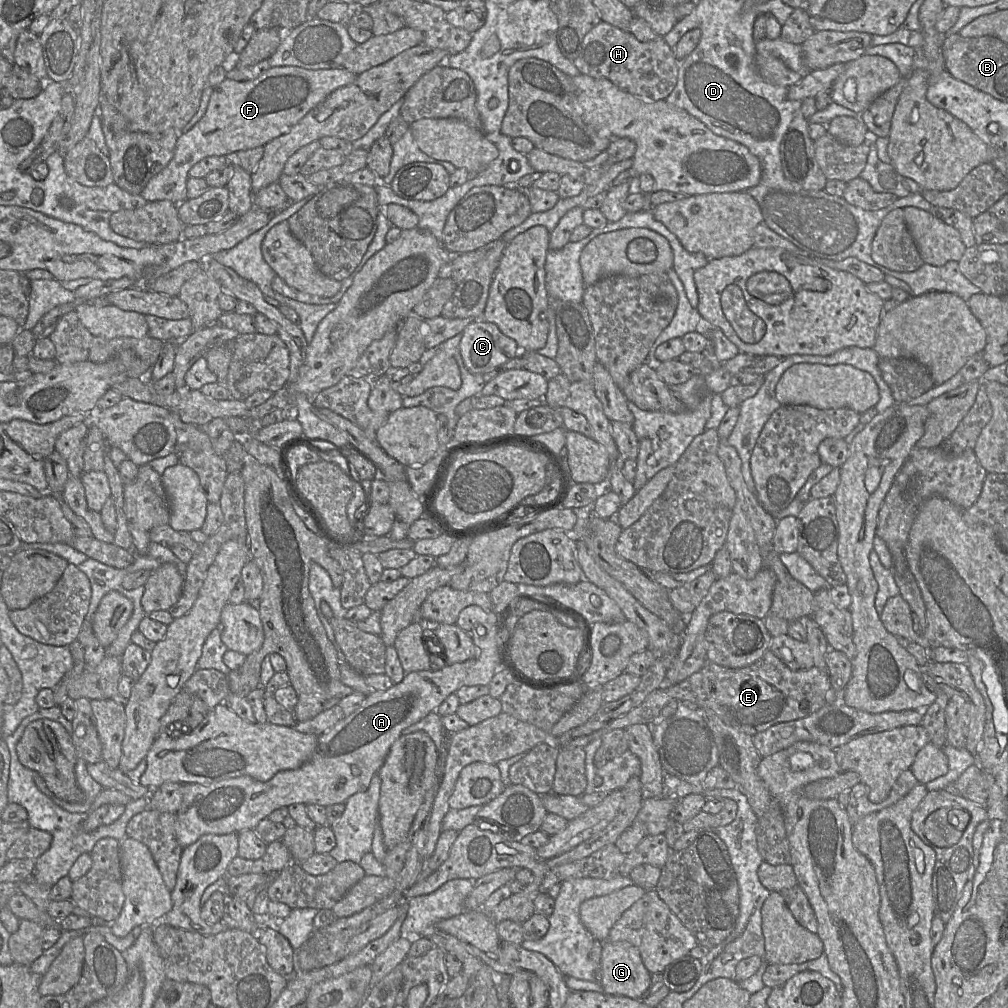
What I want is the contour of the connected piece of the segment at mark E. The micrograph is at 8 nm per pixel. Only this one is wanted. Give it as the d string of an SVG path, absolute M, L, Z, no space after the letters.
M768 649L759 660L743 668L707 663L684 681L672 686L663 685L652 691L642 704L604 728L588 736L575 738L559 749L584 748L593 739L609 731L624 730L634 724L653 725L660 719L663 707L671 700L681 701L697 710L710 710L726 725L754 736L776 724L798 720L818 711L826 705L825 696L830 689L827 669L813 666L808 670L792 671Z

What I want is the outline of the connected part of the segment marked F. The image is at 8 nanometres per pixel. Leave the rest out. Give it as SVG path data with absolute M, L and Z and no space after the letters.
M275 66L270 67L268 70L263 72L260 76L253 80L247 80L247 81L236 81L233 79L226 78L223 80L220 84L213 87L213 92L211 94L211 98L207 107L207 110L204 114L204 116L188 131L182 133L176 142L176 147L174 151L173 158L169 162L169 164L158 174L156 174L154 177L152 177L149 182L147 183L146 187L141 192L141 196L145 198L147 201L156 201L156 200L170 200L175 204L180 204L183 201L185 201L187 198L187 180L190 177L189 171L190 169L198 163L200 160L202 160L205 157L208 156L230 156L231 162L232 162L232 156L240 151L240 150L248 150L252 148L256 148L258 146L264 146L269 141L273 140L274 138L280 136L281 134L288 131L292 126L297 124L309 111L311 111L313 108L315 108L318 104L323 102L334 90L347 86L351 83L353 83L356 79L357 75L353 72L347 70L344 67L340 68L330 68L330 69L307 69L302 68L299 66Z

